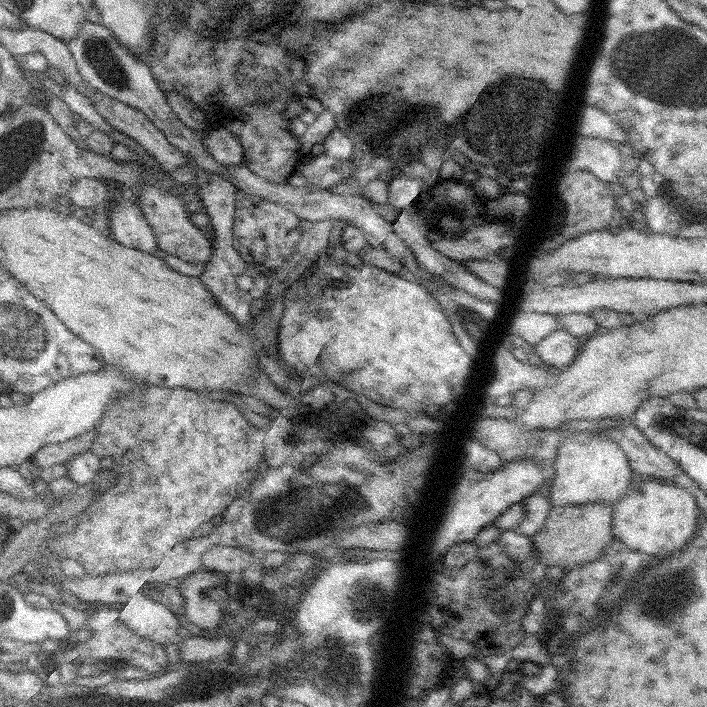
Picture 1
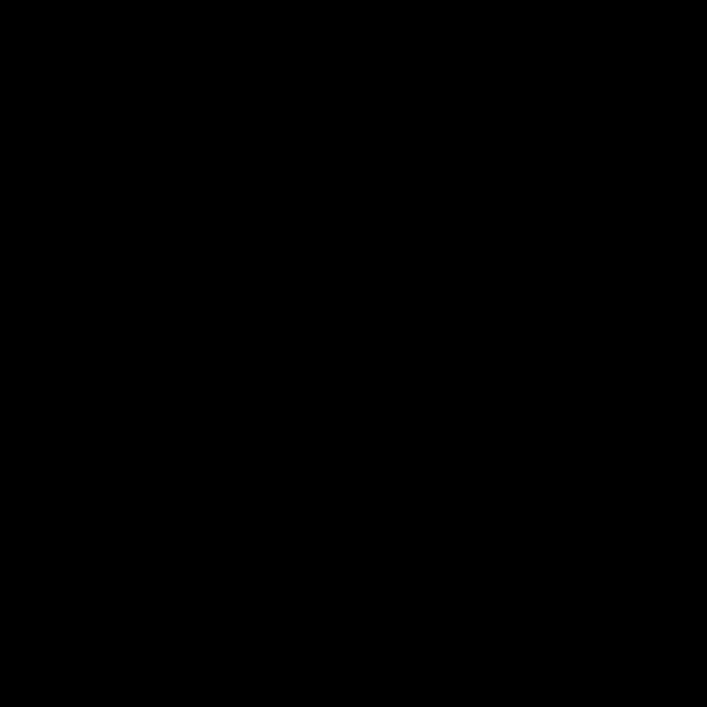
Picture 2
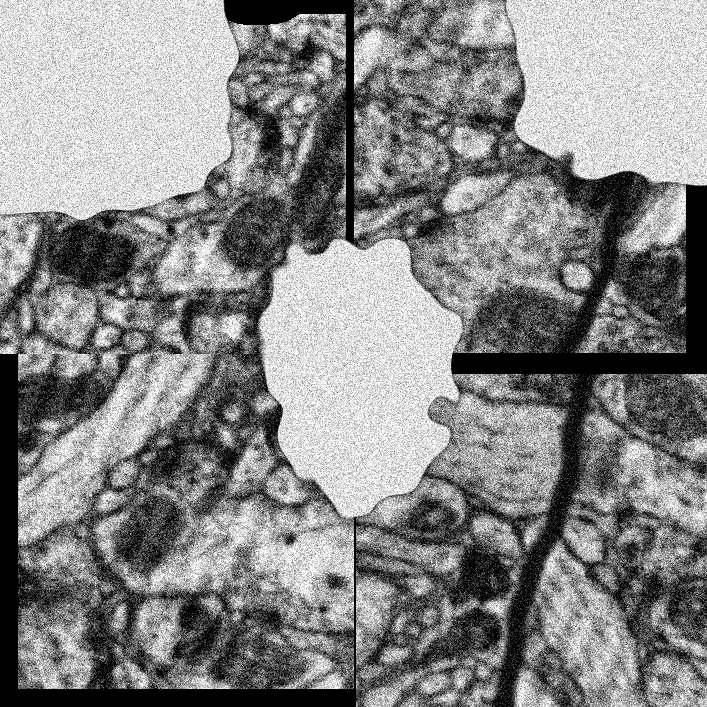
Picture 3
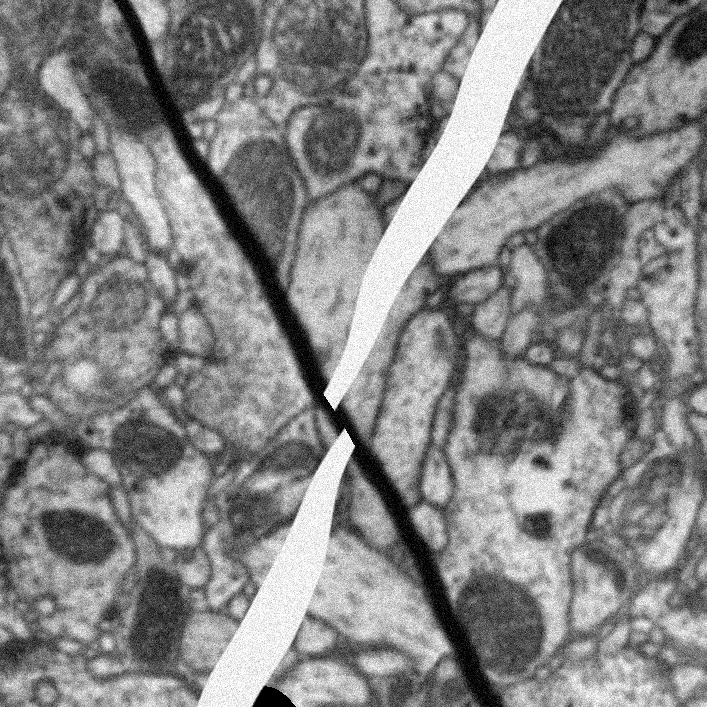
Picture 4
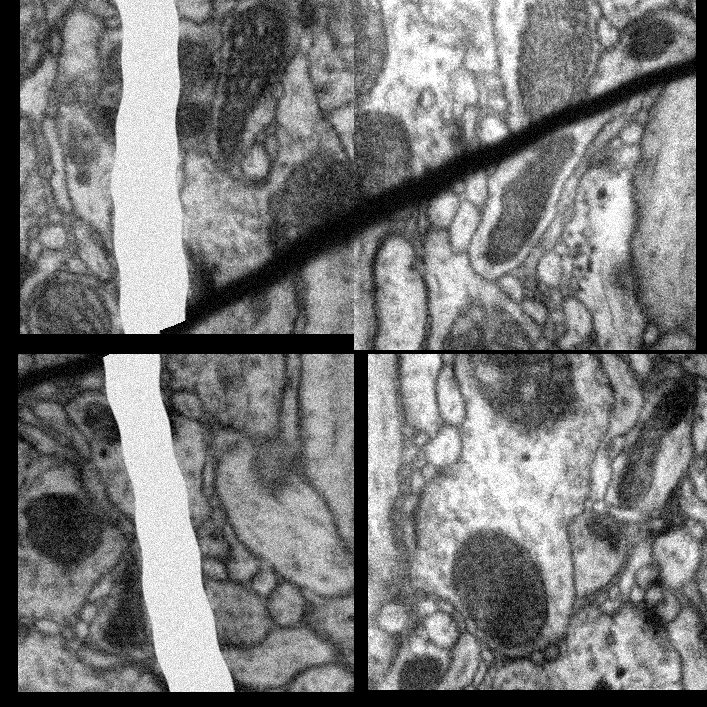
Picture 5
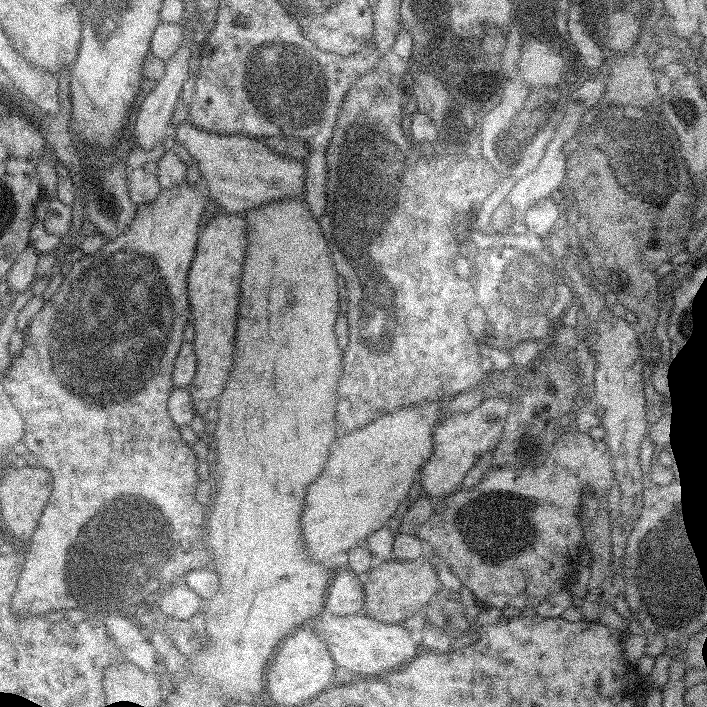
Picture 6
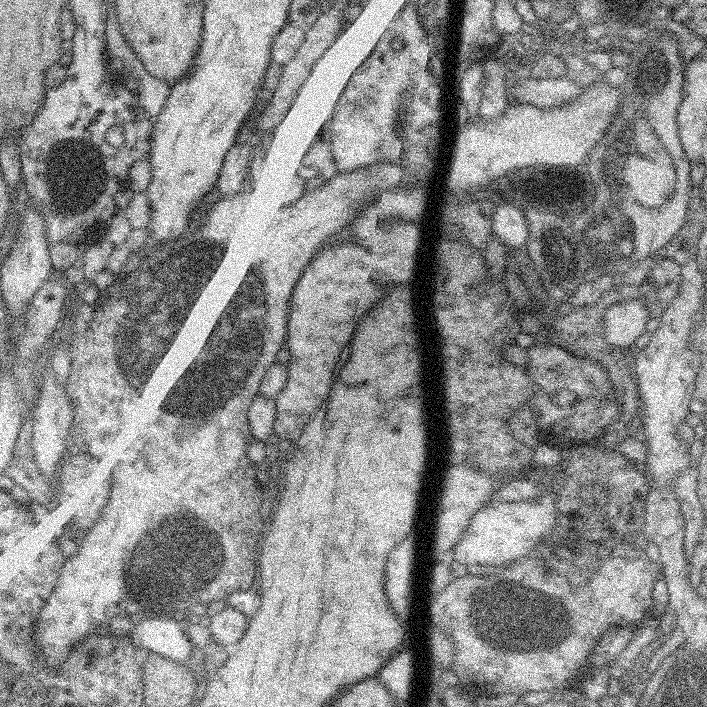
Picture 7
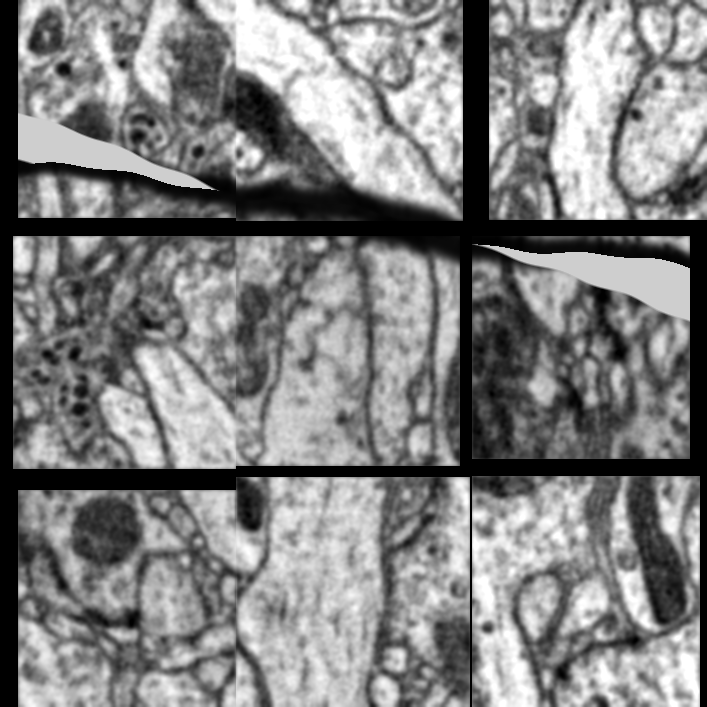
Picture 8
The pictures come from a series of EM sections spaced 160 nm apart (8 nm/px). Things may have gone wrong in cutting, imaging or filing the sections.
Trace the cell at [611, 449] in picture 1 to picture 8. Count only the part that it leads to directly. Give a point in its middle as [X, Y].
[177, 700]

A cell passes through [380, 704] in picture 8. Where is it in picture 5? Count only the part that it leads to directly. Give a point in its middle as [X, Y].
[443, 630]

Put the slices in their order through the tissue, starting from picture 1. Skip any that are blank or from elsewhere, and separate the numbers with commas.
1, 3, 4, 5, 6, 7, 8

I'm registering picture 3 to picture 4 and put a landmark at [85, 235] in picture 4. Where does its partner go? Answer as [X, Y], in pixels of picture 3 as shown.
[472, 127]

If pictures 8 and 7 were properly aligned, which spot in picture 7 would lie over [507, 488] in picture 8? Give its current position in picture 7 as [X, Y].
[173, 400]

